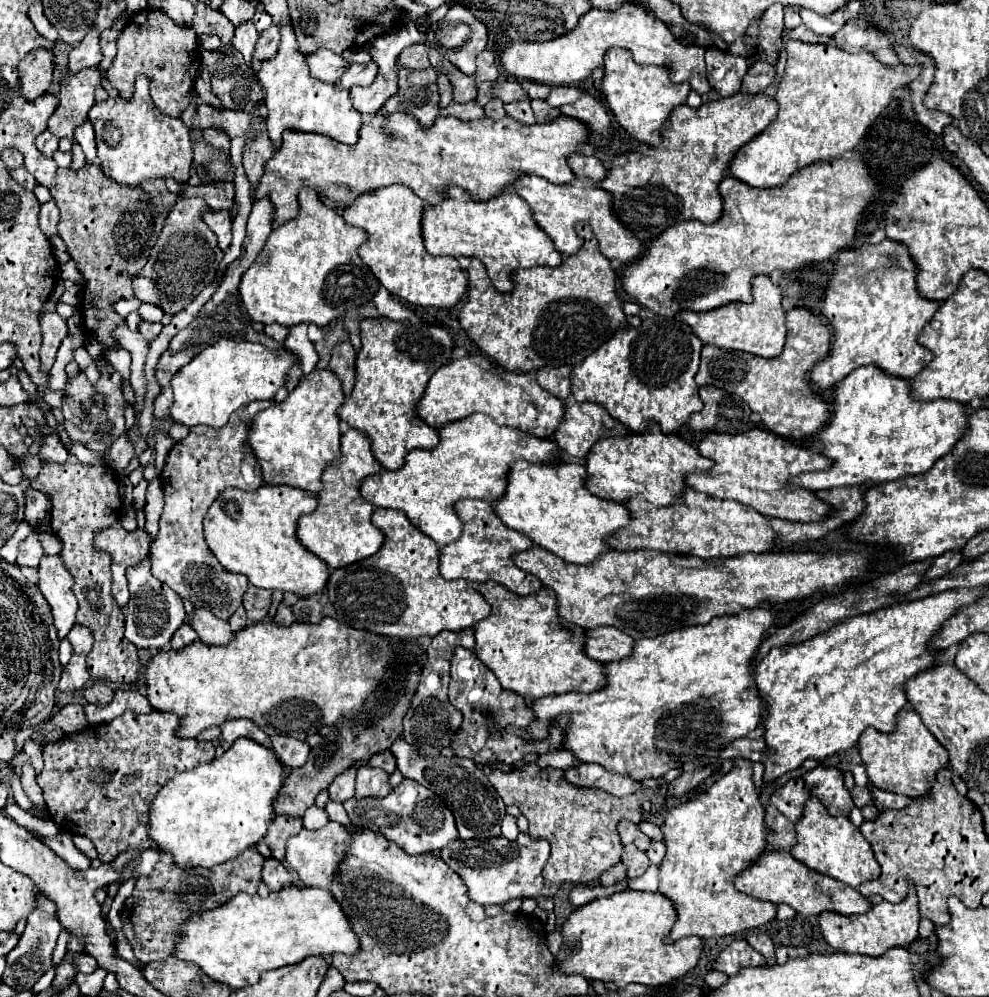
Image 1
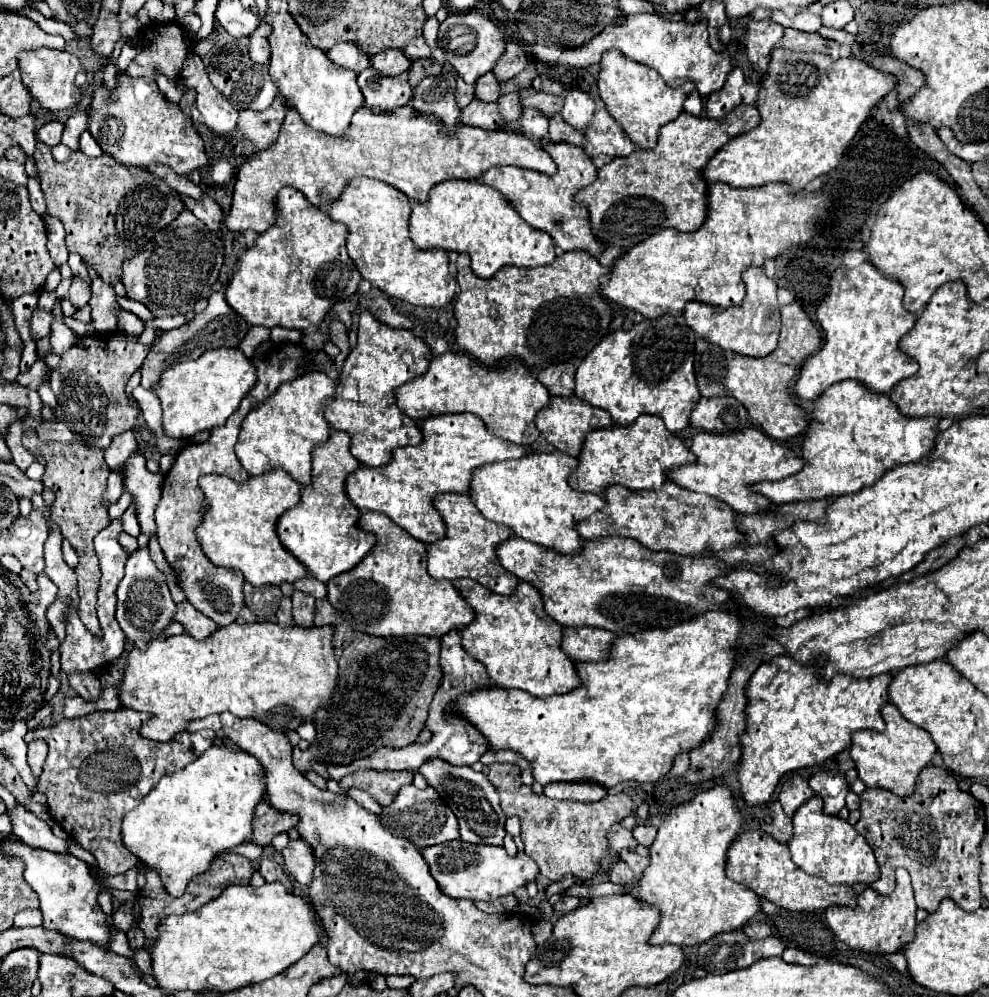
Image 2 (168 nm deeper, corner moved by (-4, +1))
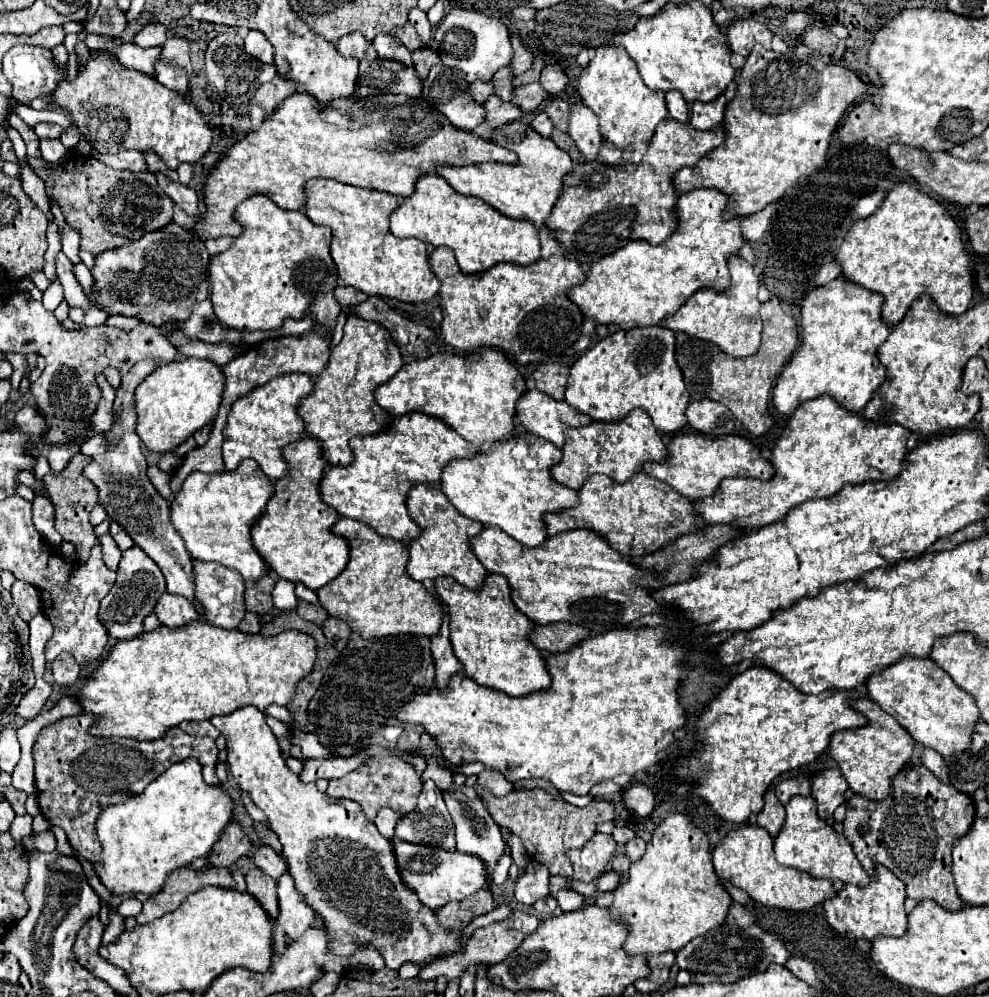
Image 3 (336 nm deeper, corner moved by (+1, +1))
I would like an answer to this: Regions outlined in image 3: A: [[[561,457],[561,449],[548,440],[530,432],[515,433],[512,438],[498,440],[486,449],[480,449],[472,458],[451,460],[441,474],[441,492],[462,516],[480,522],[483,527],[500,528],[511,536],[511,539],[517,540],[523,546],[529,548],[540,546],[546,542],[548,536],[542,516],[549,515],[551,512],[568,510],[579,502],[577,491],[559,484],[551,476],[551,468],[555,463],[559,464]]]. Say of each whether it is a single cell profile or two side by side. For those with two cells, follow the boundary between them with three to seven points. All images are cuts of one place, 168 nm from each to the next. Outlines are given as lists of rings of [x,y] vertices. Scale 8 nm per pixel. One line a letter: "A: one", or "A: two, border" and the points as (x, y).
A: one

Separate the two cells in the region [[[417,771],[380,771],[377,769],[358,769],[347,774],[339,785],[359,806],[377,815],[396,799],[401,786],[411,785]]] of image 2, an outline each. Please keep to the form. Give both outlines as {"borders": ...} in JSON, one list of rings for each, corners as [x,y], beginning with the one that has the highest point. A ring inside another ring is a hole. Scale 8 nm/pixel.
{"borders":[[[[358,769],[339,781],[343,791],[349,787],[365,790],[372,795],[380,807],[386,807],[396,799],[401,786],[411,785],[417,771],[380,771]]],[[[349,787],[348,790],[344,792],[345,796],[352,798],[354,802],[357,802],[359,806],[366,808],[368,812],[371,812],[371,814],[377,815],[382,812],[382,807],[380,807],[380,804],[376,802],[372,795],[365,792],[365,790]]]]}

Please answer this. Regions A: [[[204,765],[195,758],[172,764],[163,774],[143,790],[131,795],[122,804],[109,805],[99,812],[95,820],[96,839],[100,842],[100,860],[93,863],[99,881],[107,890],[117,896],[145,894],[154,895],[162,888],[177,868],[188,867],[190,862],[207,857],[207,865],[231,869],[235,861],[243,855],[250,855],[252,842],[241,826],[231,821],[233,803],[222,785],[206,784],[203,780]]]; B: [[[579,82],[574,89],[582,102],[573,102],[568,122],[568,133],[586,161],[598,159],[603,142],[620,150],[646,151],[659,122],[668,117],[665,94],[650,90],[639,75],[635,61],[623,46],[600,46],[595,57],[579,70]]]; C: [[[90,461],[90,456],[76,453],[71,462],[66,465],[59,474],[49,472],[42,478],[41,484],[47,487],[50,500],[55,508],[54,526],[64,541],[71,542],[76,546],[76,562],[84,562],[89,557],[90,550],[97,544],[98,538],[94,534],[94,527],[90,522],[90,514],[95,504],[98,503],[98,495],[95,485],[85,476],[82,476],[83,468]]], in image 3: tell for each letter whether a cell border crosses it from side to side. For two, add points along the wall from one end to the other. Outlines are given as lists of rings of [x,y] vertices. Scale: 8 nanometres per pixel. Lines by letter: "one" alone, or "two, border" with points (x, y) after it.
A: two, border (230, 820), (212, 844), (206, 856)
B: two, border (581, 103), (596, 116), (599, 131), (604, 140)
C: one

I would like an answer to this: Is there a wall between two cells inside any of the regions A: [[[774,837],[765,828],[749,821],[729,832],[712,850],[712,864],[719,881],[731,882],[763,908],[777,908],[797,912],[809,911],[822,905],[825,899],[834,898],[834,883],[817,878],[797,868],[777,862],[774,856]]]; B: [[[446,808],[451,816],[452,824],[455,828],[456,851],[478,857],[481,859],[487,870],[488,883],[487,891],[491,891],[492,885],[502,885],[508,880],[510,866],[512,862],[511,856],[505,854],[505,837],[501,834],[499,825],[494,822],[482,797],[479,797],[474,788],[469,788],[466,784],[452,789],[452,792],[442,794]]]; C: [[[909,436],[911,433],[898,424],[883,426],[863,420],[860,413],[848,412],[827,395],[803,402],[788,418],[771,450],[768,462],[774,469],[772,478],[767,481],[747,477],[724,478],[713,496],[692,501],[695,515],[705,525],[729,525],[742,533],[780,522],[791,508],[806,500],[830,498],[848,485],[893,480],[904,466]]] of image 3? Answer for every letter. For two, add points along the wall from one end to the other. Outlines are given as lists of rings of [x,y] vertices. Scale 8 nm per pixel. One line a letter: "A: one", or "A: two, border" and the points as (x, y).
A: one
B: two, border (504, 853), (494, 866), (491, 877), (492, 884)
C: one

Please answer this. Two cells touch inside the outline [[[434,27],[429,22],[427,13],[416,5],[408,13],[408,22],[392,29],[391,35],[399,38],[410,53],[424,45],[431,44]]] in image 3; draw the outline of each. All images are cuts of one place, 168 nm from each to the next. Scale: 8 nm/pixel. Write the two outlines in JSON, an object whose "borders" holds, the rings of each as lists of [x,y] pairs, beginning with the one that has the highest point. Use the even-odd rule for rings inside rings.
{"borders":[[[[416,5],[408,13],[408,21],[413,25],[422,40],[422,45],[431,44],[434,27],[429,22],[427,13]]],[[[409,21],[403,24],[403,26],[392,29],[390,34],[397,37],[397,39],[399,38],[401,43],[405,45],[405,48],[407,48],[410,53],[423,47],[419,34],[417,34],[415,28]]]]}

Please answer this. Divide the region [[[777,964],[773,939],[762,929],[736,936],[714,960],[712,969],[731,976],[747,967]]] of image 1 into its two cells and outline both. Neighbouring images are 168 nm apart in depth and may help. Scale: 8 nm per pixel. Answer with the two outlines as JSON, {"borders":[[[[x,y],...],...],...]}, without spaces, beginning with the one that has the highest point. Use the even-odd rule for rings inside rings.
{"borders":[[[[757,929],[747,931],[743,936],[745,941],[765,958],[765,961],[767,961],[768,965],[777,964],[775,959],[775,946],[773,939],[771,939],[766,932],[763,932],[762,929]]],[[[736,936],[716,956],[712,969],[731,976],[744,968],[766,964],[765,958],[745,941],[744,936]]]]}

